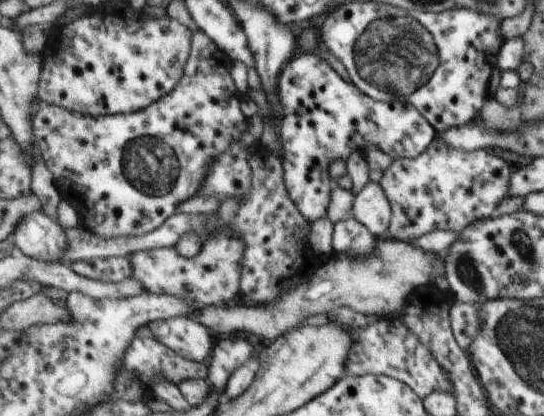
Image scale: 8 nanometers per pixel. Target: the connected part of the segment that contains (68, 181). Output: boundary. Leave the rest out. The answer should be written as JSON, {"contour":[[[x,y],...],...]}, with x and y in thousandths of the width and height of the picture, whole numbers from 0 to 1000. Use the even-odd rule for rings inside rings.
{"contour":[[[360,75],[351,82],[347,139],[327,202],[261,269],[173,284],[118,257],[77,252],[61,288],[64,346],[74,353],[99,421],[114,481],[121,478],[138,495],[154,524],[151,534],[158,550],[195,577],[261,567],[294,546],[325,510],[333,486],[366,462],[395,377],[439,337],[456,296],[438,264],[438,245],[419,245],[434,226],[419,178],[423,151],[423,137],[412,120],[403,118],[381,84]]]}

